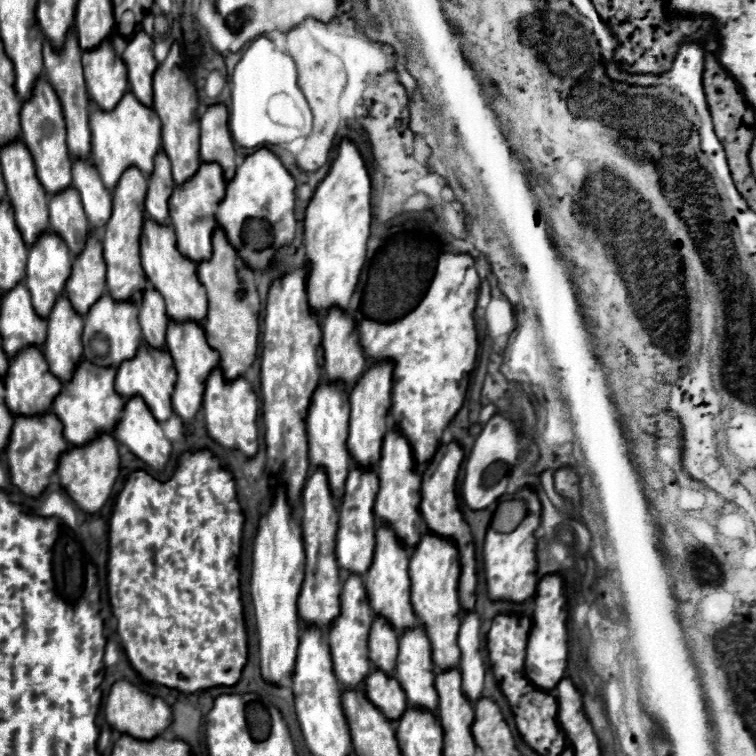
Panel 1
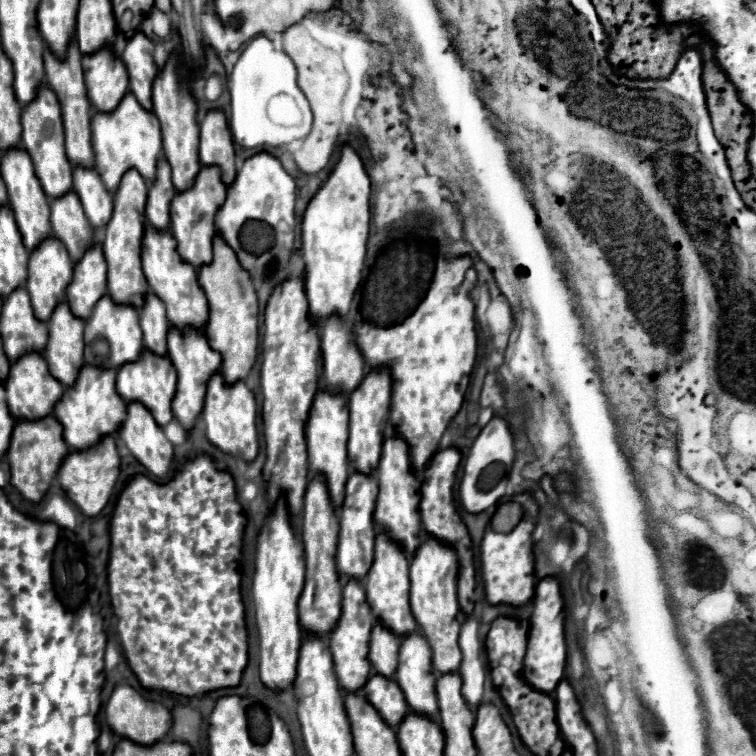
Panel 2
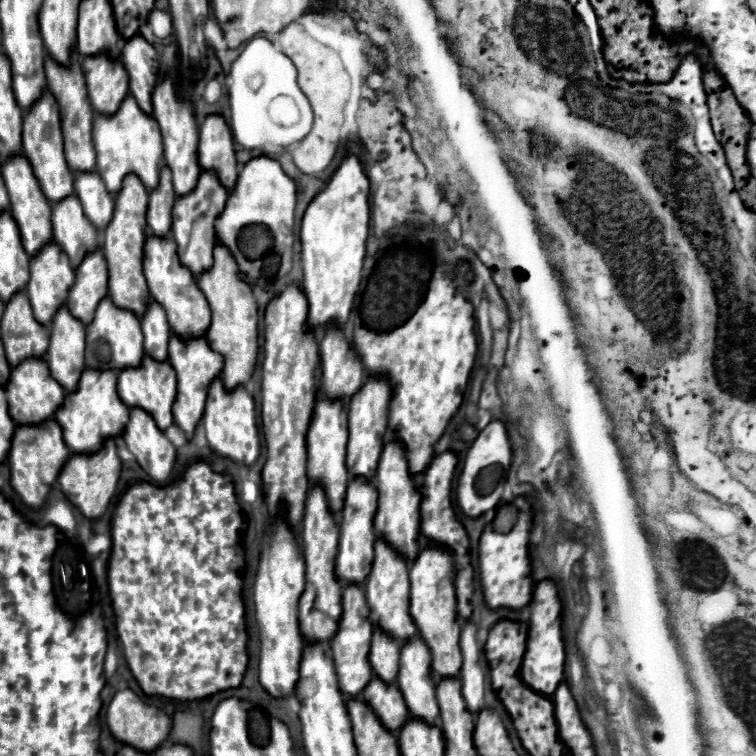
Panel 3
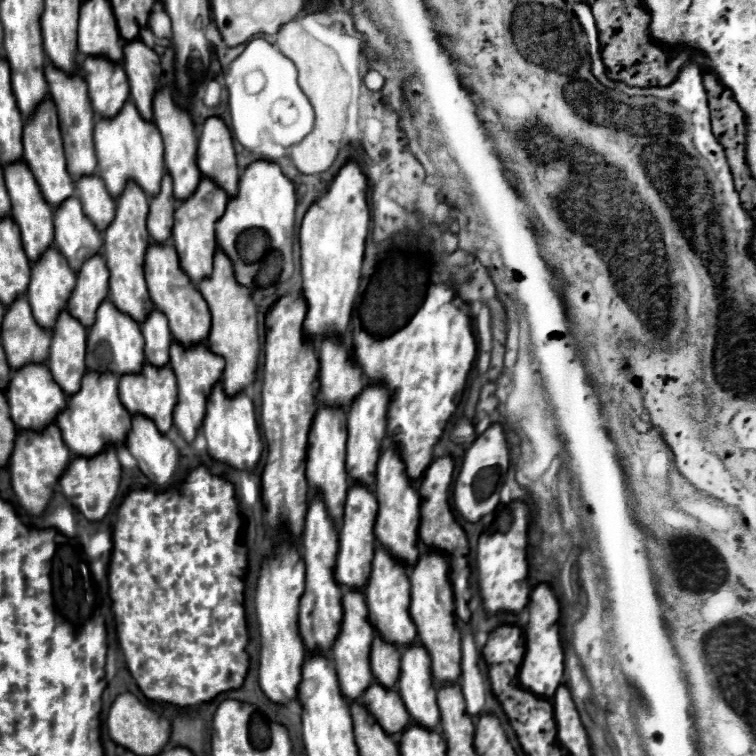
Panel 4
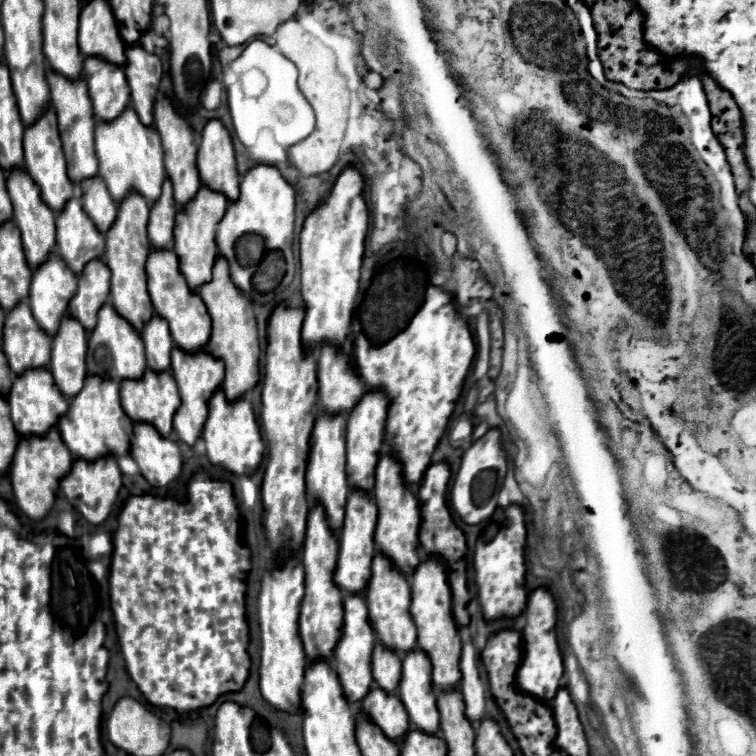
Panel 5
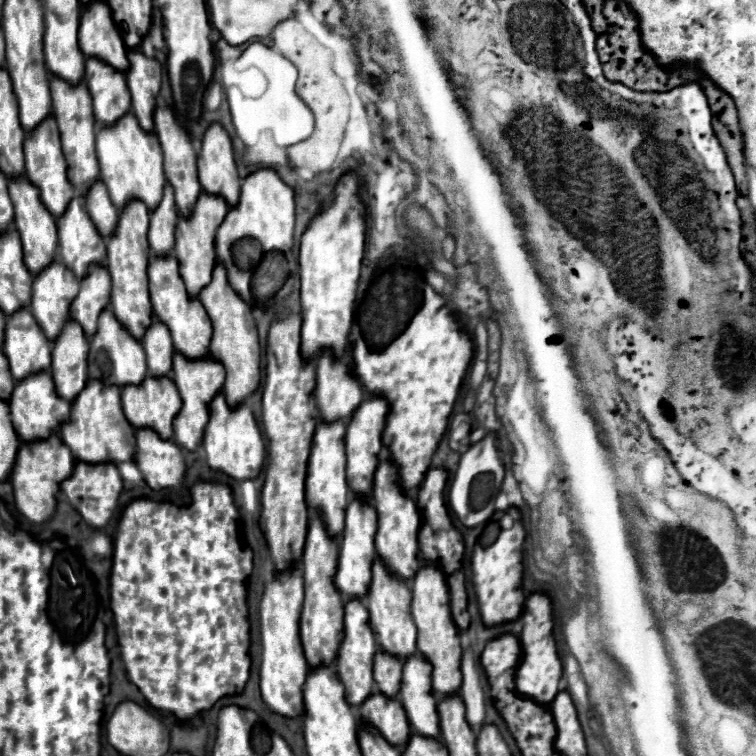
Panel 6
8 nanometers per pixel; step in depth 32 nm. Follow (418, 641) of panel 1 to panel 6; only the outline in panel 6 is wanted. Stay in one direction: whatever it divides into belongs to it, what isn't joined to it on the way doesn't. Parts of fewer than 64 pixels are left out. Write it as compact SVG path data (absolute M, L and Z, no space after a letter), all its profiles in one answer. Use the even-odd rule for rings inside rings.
M416 654L412 660L404 660L402 682L400 682L400 702L406 710L410 728L422 736L438 738L438 698L432 692L432 666L424 656Z

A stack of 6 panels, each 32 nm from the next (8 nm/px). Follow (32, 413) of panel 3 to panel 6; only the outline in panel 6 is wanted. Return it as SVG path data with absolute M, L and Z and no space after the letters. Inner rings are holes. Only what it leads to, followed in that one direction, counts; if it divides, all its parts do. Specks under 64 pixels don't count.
M48 372L44 376L32 376L32 380L24 380L24 384L14 384L12 390L12 400L10 404L10 414L12 414L12 424L20 440L36 440L36 438L46 438L50 432L58 432L60 424L68 420L70 414L70 402L60 398L54 386L54 380Z

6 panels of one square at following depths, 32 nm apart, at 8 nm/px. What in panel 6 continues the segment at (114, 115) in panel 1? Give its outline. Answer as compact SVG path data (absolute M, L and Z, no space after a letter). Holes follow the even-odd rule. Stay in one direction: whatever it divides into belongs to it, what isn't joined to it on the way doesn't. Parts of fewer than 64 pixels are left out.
M126 112L114 126L100 126L96 130L96 156L100 164L100 178L118 210L122 210L130 198L144 200L150 212L158 206L166 182L162 146L156 132L144 132L132 112Z

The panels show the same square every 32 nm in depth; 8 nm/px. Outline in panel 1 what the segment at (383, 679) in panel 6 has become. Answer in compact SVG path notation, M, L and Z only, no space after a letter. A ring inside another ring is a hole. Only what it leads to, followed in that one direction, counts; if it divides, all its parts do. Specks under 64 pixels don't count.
M374 616L370 634L368 634L370 660L376 668L392 674L398 656L398 632L382 618Z

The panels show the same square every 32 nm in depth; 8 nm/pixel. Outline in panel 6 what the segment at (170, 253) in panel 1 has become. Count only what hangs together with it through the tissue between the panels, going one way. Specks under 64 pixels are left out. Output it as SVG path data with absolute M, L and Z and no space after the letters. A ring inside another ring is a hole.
M172 254L150 256L150 260L148 260L148 288L150 288L150 300L152 300L154 316L168 326L174 348L188 358L208 356L208 346L210 346L210 338L212 338L210 316L206 314L200 298L188 296L184 280L178 272L176 256L172 256Z

